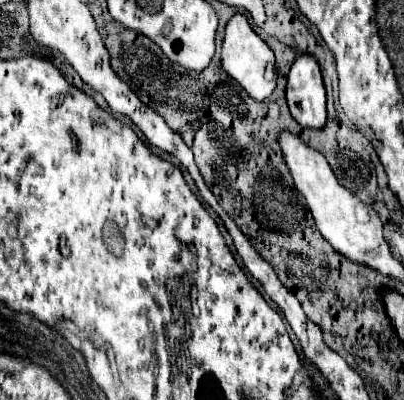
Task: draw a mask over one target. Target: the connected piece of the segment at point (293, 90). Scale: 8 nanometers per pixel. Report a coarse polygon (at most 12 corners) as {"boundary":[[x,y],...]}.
{"boundary":[[315,57],[287,75],[289,111],[301,127],[325,125],[325,85]]}

